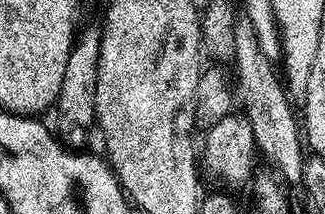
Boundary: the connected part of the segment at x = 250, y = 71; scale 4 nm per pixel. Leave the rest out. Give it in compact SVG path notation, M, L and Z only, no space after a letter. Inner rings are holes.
M245 17L237 18L234 29L234 49L236 58L236 79L234 75L234 95L244 108L242 114L250 121L254 141L262 155L274 163L288 178L300 181L304 175L306 155L300 152L302 147L302 127L298 115L292 112L288 104L289 92L282 82L278 71L275 71L273 60L268 59L258 43L258 36Z

